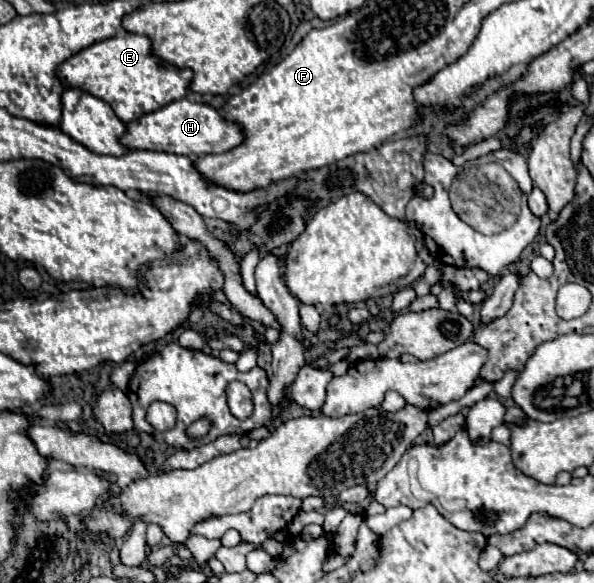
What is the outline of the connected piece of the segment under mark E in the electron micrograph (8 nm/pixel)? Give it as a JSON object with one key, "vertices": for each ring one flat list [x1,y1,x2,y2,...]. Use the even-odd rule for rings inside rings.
{"vertices":[[127,33,123,37,111,37,99,41,65,63,59,65,59,79,69,87,79,87,93,97,103,99,111,105,115,115,129,123,135,117,153,113,171,101,185,99,191,91,191,69,177,69,173,65,163,65,151,51,151,39,147,35]]}

